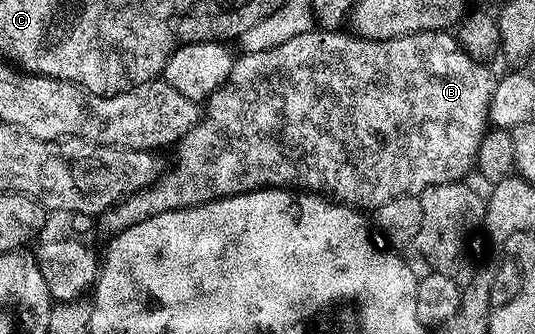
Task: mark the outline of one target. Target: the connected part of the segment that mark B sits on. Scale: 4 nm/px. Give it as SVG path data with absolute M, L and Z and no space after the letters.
M311 30L290 38L280 46L271 47L270 50L237 55L233 59L226 82L218 86L218 90L214 90L203 105L200 120L180 139L180 143L175 145L176 161L173 162L172 169L164 177L160 176L151 186L132 192L129 196L123 197L119 203L105 208L99 217L100 224L108 234L115 234L154 214L162 214L175 208L192 208L196 204L237 196L243 192L253 192L259 188L307 190L333 202L346 204L350 208L374 210L399 196L419 196L422 190L426 190L426 186L463 181L464 175L468 171L470 173L473 171L476 151L484 133L490 128L489 112L497 77L492 76L488 68L491 67L487 63L470 58L470 54L466 54L466 50L460 48L459 39L448 30L413 32L393 40L364 40L344 30Z

